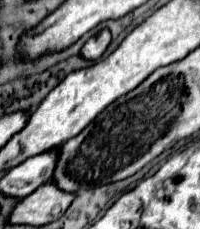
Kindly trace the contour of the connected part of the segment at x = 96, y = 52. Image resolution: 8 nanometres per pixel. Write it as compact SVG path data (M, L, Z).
M102 30L98 36L90 38L90 40L82 46L80 58L84 58L84 60L98 60L98 58L104 54L104 50L108 48L110 38L112 38L112 36L110 36L108 30Z

